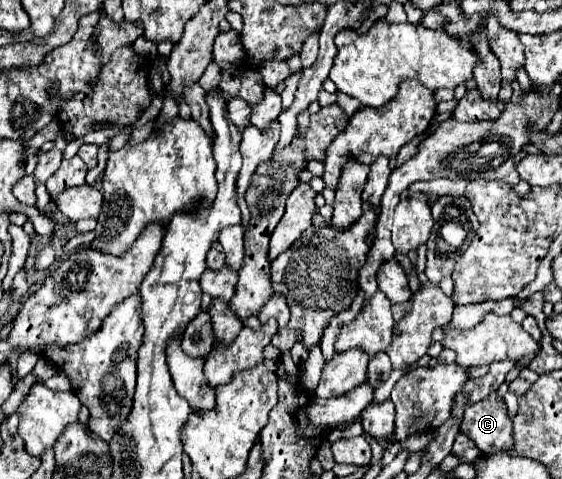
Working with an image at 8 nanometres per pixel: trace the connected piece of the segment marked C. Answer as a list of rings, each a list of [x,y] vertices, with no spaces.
[[[497,393],[465,407],[461,433],[465,433],[481,453],[513,449],[513,421]]]

